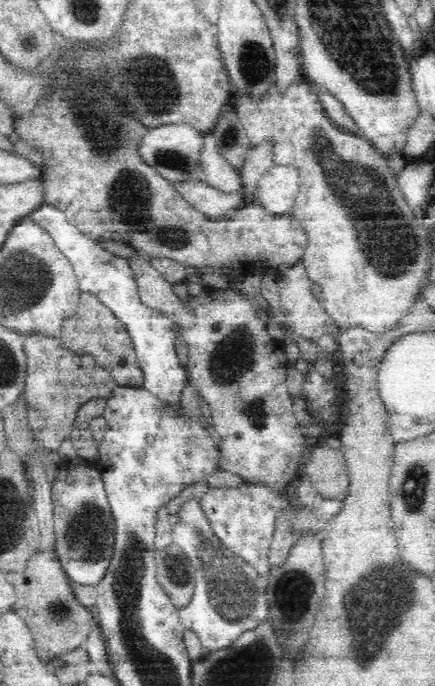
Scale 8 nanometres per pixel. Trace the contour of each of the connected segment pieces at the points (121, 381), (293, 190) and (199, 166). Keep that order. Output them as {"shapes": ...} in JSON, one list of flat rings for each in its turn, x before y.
{"shapes":[[[90,293,79,296,78,314,62,326,61,340,76,355,90,355,117,380,118,385,141,388,143,372,125,325]],[[272,165,255,186,255,200,272,214,290,213,301,189,298,174,296,167]],[[171,123,163,126,156,126,146,133,141,142,141,153,143,157,158,171,164,178,174,183,194,182,206,183,206,165,203,161,206,141,202,130,192,127,190,123]]]}

